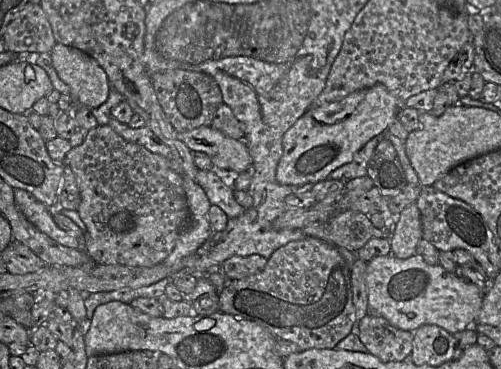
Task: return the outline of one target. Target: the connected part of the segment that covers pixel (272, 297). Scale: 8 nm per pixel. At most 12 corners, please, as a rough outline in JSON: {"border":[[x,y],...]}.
{"border":[[306,236],[229,280],[219,310],[302,351],[355,322],[351,267]]}

